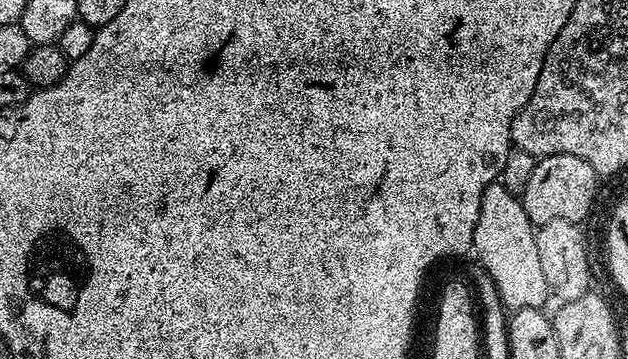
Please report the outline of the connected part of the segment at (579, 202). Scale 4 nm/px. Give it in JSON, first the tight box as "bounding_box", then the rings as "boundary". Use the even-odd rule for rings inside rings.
{"bounding_box":[520,154,599,226],"boundary":[[[572,154],[544,156],[535,163],[532,179],[528,186],[524,186],[520,199],[528,218],[536,226],[557,222],[559,218],[564,218],[564,222],[581,225],[594,208],[598,184],[599,176],[594,173],[592,166],[588,166],[588,162],[584,162],[584,158],[572,158]]]}

